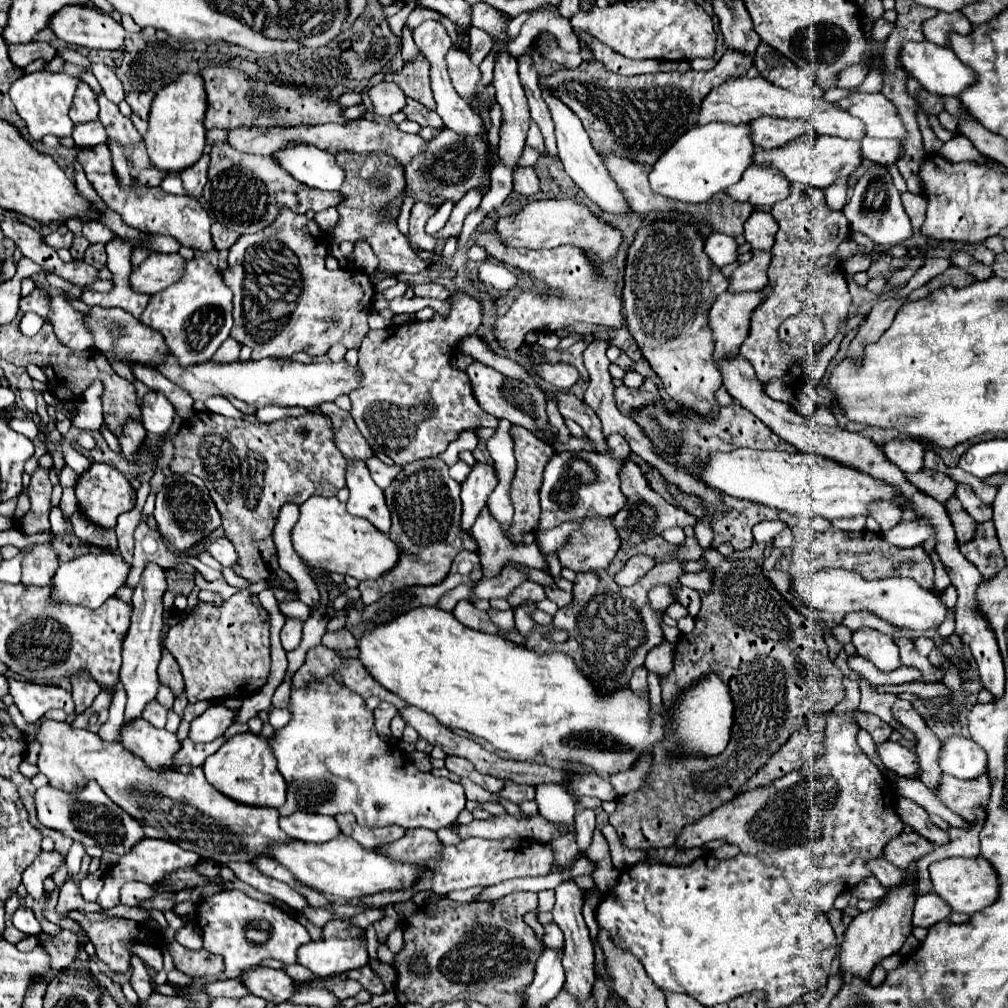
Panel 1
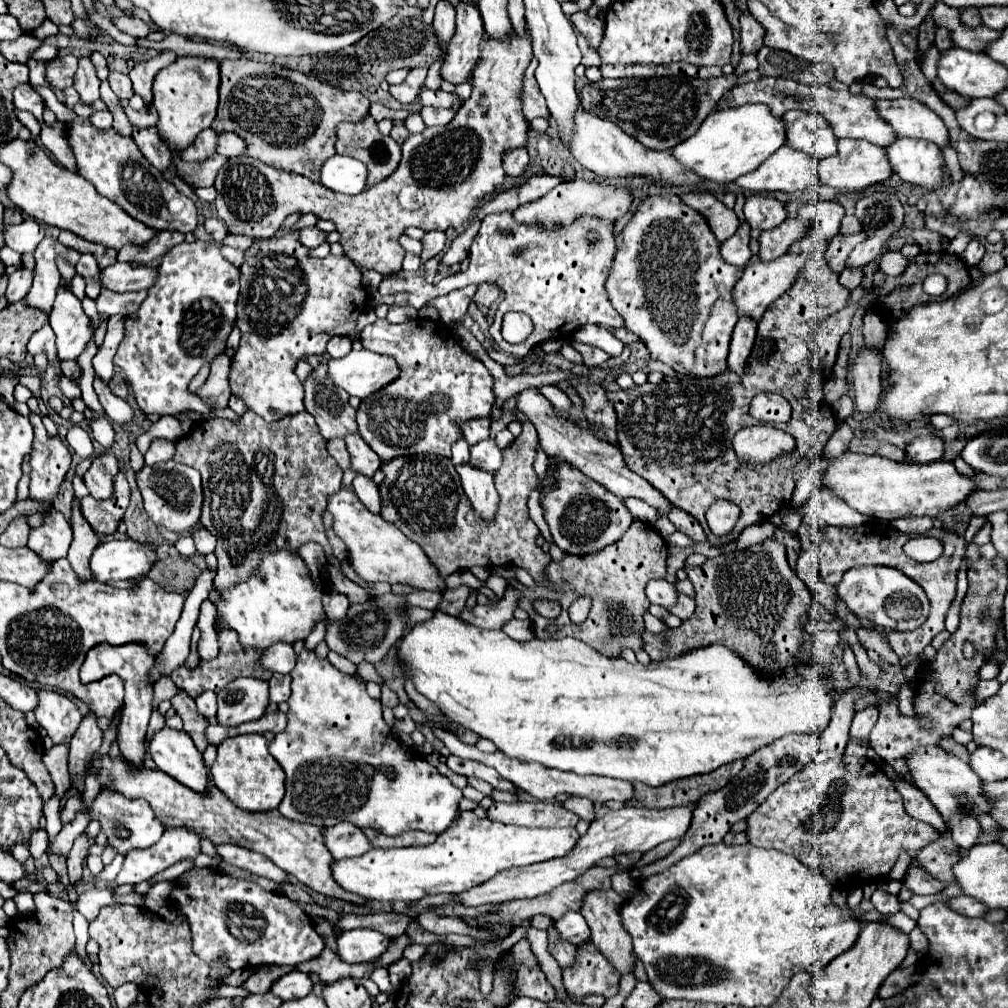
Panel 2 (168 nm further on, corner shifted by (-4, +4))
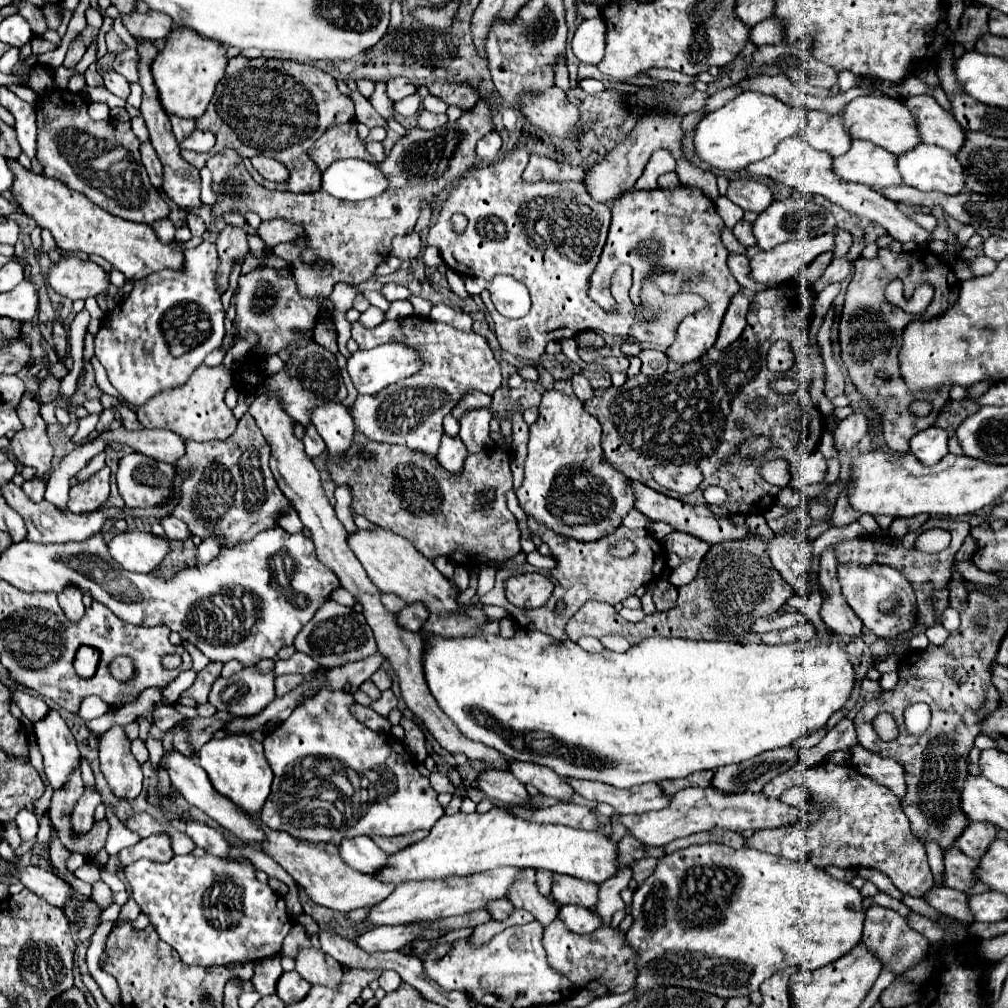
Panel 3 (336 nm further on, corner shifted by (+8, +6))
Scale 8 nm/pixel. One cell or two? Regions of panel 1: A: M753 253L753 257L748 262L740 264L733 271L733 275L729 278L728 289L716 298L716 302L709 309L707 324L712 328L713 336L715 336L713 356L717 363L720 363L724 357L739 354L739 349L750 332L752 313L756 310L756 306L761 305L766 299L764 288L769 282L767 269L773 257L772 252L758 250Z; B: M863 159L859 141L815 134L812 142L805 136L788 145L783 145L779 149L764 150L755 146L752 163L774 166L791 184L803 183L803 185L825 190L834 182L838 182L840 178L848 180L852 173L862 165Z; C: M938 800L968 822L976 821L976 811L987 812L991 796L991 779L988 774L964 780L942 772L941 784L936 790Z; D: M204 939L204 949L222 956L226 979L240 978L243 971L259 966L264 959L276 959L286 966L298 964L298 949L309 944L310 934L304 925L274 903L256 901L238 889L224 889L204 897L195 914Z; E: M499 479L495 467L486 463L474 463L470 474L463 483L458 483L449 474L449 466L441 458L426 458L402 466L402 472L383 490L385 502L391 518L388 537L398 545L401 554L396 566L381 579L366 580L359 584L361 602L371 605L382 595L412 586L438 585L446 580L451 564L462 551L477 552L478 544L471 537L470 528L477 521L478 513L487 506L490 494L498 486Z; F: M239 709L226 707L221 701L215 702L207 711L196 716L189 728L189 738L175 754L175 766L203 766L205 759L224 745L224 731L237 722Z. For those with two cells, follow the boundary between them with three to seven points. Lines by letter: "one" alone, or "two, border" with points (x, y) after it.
A: two, border (763, 289), (749, 289), (741, 292), (727, 290)
B: one
C: one
D: one
E: two, border (461, 483), (460, 525), (464, 531), (469, 532)
F: two, border (221, 736), (208, 741), (188, 739)

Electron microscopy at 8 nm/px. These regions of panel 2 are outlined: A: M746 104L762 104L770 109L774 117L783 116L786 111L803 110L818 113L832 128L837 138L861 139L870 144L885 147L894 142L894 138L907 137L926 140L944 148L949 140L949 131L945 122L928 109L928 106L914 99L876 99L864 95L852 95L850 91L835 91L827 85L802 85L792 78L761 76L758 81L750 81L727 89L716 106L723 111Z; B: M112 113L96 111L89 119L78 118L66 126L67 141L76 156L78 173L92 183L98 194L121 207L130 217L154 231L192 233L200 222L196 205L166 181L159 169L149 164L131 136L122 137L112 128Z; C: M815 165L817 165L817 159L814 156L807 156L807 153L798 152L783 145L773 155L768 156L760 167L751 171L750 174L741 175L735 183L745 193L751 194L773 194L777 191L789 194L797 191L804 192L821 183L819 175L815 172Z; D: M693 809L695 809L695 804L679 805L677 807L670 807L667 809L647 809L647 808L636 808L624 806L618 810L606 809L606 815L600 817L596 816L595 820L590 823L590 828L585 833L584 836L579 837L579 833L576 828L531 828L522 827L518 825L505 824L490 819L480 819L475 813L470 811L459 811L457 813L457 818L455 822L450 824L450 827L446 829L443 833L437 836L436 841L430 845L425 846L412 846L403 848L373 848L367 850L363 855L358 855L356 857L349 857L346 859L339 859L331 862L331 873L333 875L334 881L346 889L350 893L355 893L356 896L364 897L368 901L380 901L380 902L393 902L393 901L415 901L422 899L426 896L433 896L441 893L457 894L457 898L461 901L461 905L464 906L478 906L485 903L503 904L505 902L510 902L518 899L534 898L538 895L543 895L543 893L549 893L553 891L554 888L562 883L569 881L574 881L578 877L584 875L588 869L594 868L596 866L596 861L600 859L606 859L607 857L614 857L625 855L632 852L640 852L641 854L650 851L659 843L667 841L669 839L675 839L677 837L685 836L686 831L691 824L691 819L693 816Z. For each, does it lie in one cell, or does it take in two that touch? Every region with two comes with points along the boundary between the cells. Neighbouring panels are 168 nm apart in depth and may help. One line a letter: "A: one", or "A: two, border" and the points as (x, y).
A: two, border (873, 100), (874, 111), (897, 136)
B: two, border (87, 119), (92, 127), (100, 130), (111, 128)
C: one
D: two, border (579, 837), (575, 845), (561, 856), (508, 868), (484, 883), (457, 894)

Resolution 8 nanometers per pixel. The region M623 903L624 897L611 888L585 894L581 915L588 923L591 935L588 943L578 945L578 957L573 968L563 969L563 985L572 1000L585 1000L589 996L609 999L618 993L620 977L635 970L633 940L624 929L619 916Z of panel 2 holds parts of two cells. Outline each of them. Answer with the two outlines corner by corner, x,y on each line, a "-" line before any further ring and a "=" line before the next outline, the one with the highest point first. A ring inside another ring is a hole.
608,888
607,890
595,890
585,894
581,907
581,915
584,916
591,932
588,942
592,942
597,947
600,954
609,961
609,965
614,967
614,972
619,976
632,973
636,967
633,940
630,933
627,933
624,929
619,916
619,910
622,909
623,903
624,897
=
592,942
579,944
573,968
563,969
565,991
574,1001
589,996
609,999
618,993
620,977

